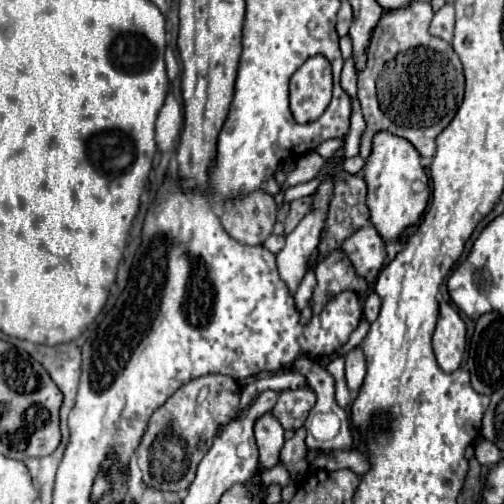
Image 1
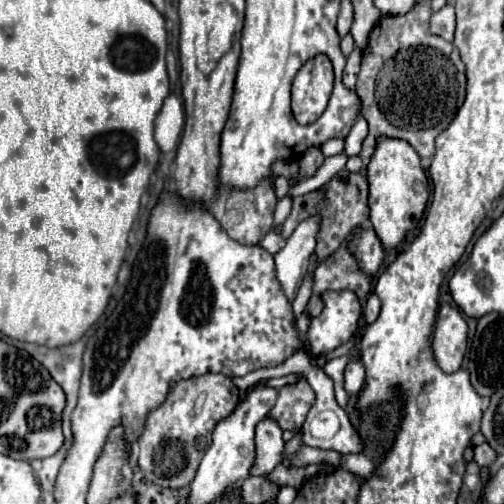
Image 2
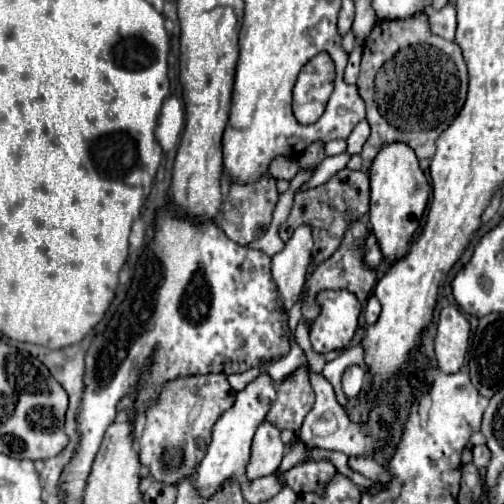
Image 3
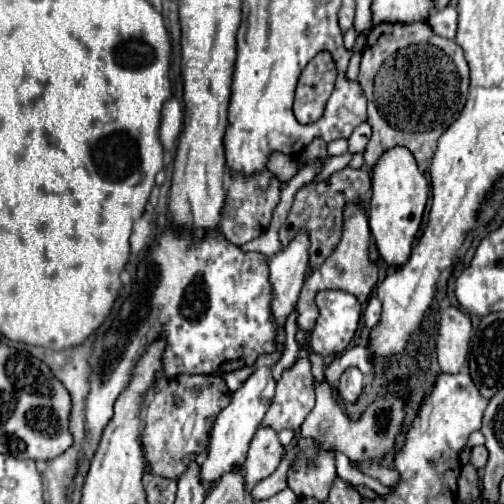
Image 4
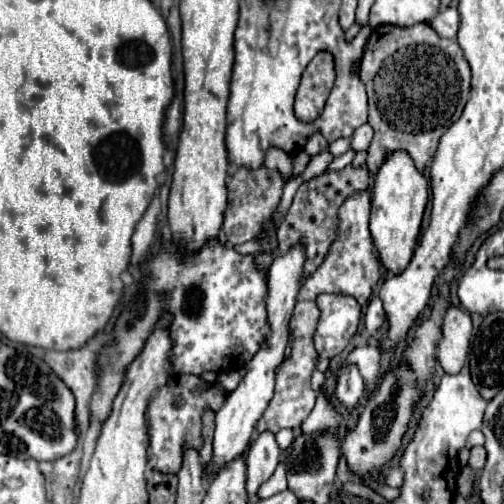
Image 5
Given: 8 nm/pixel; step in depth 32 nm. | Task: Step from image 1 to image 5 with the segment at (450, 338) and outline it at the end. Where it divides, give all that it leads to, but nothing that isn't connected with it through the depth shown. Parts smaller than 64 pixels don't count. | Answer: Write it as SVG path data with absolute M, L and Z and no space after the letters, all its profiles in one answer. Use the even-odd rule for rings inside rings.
M450 306L442 320L442 338L438 342L438 362L446 374L458 374L466 362L470 348L472 320L470 314Z

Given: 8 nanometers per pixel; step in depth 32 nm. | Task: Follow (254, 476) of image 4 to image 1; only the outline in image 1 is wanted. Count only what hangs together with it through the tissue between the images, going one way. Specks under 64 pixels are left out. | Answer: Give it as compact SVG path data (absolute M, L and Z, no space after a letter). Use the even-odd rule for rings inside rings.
M266 412L260 416L254 424L254 436L260 450L260 466L262 470L268 470L278 464L280 450L284 446L284 428L276 420L272 412Z

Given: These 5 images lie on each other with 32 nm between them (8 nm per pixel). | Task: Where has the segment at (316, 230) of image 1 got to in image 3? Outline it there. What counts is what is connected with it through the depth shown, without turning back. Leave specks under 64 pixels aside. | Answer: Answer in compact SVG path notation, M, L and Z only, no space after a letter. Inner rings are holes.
M302 224L294 230L284 250L272 258L272 278L278 284L284 308L292 308L292 304L298 300L298 294L306 282L312 246L312 226Z

